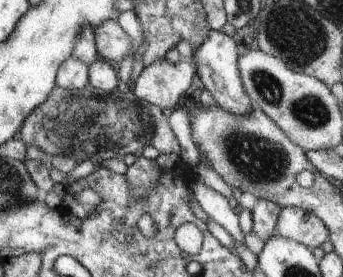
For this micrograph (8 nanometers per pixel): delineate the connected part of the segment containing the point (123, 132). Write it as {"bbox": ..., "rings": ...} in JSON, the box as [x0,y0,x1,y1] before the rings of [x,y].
{"bbox":[21,84,180,162],"rings":[[[90,84],[82,89],[63,89],[54,87],[47,101],[36,106],[26,118],[21,130],[21,140],[27,147],[35,146],[42,153],[47,153],[49,159],[52,155],[74,155],[78,162],[87,159],[102,162],[114,157],[122,158],[126,154],[138,154],[144,146],[152,146],[159,154],[178,154],[180,146],[174,132],[168,124],[168,113],[156,105],[150,106],[146,101],[140,100],[131,90],[121,92],[113,88],[105,94],[95,90]]]}

